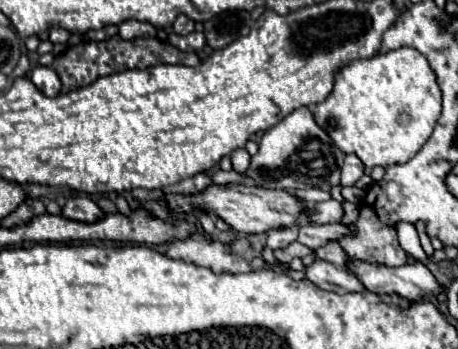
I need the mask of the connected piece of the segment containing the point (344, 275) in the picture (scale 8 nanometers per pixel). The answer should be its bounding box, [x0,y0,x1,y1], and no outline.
[304,259,364,295]

